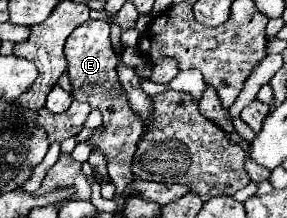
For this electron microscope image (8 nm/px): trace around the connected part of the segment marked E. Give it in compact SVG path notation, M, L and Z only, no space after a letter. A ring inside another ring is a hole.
M104 19L98 21L86 21L84 25L80 25L68 39L64 45L64 55L68 61L68 77L72 83L72 97L76 101L88 103L92 109L98 109L104 117L102 121L102 133L92 135L86 143L90 145L92 151L102 151L102 155L106 157L106 167L108 167L108 177L110 181L114 181L116 191L122 191L122 187L128 187L134 181L132 175L132 157L136 151L136 145L142 137L144 131L144 119L140 115L136 115L130 105L128 105L128 97L122 91L122 85L118 83L116 77L116 63L118 57L112 49L110 43L110 25Z

